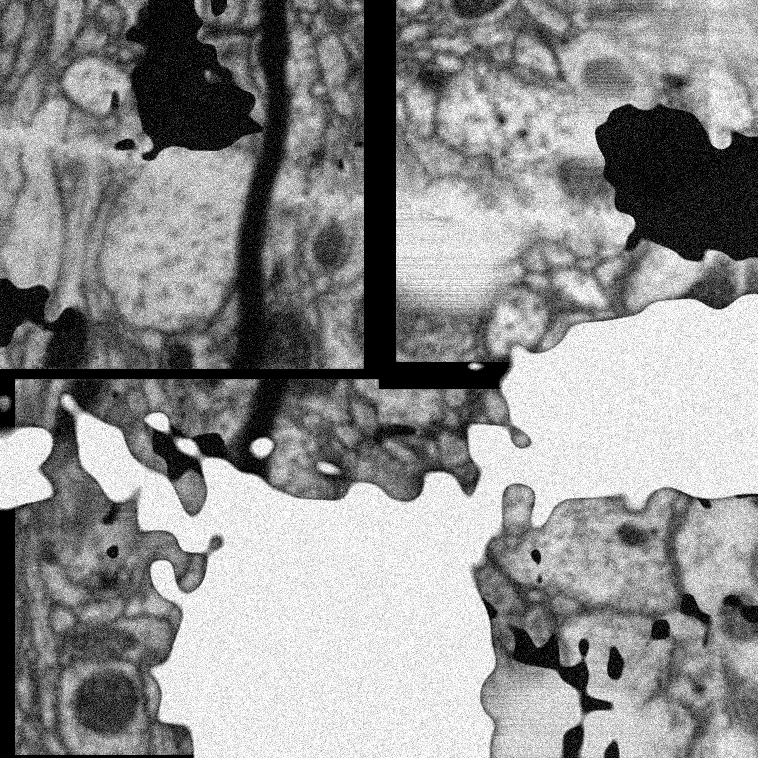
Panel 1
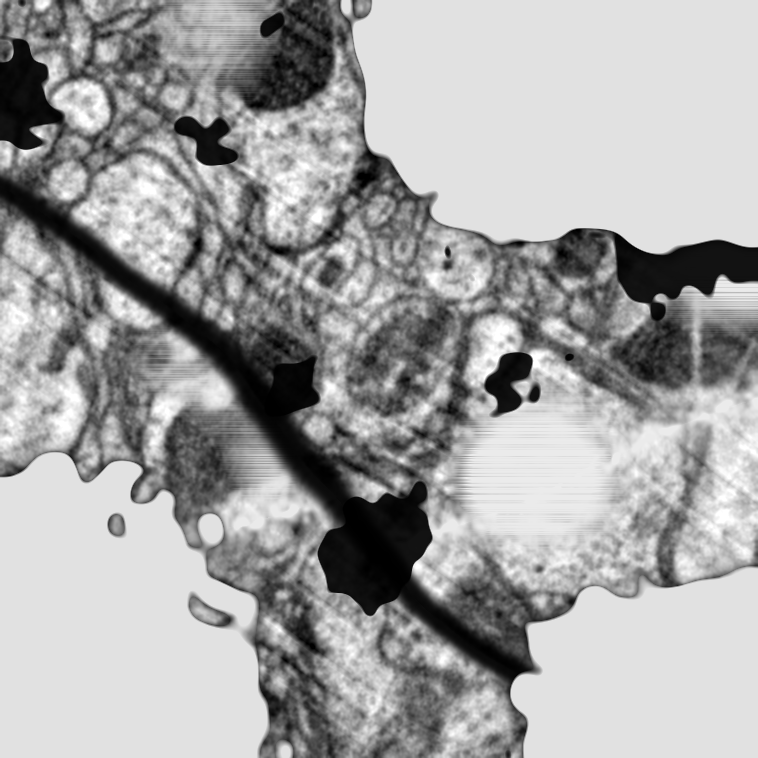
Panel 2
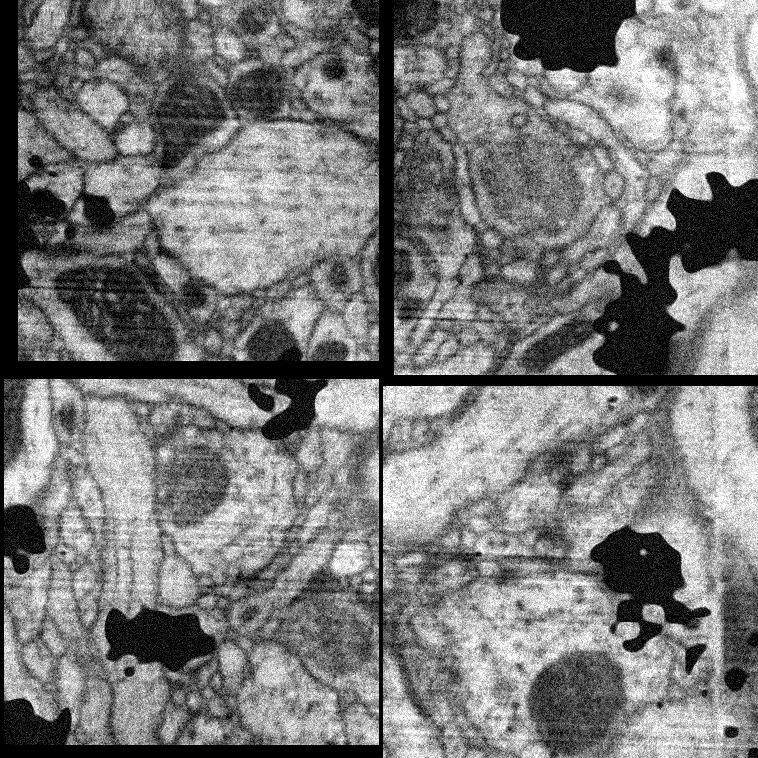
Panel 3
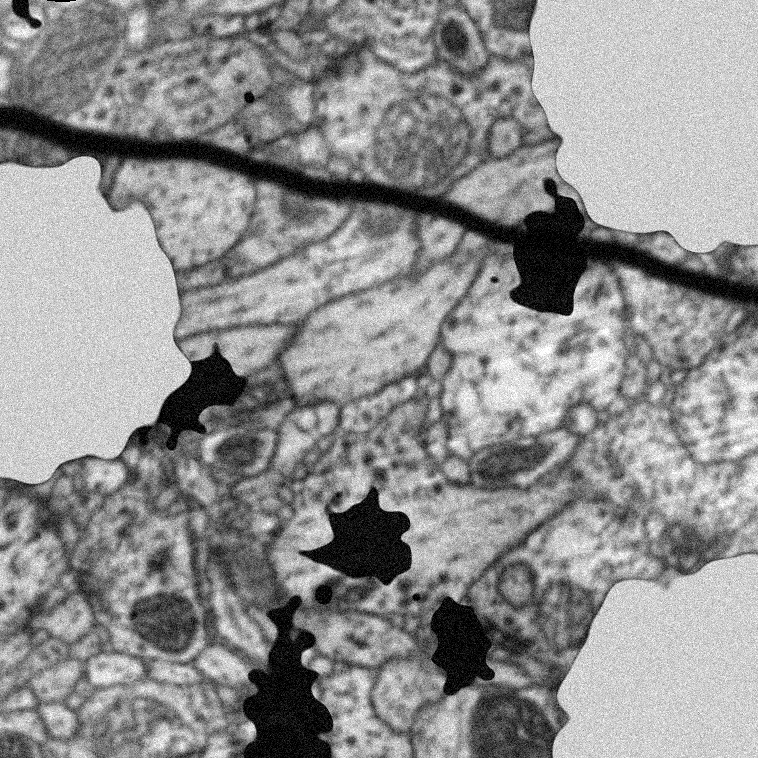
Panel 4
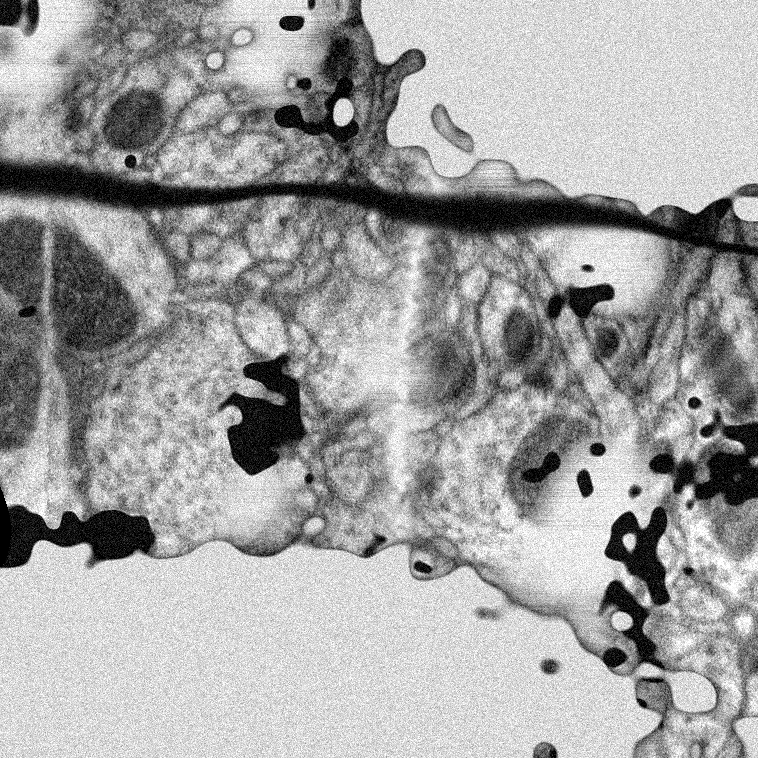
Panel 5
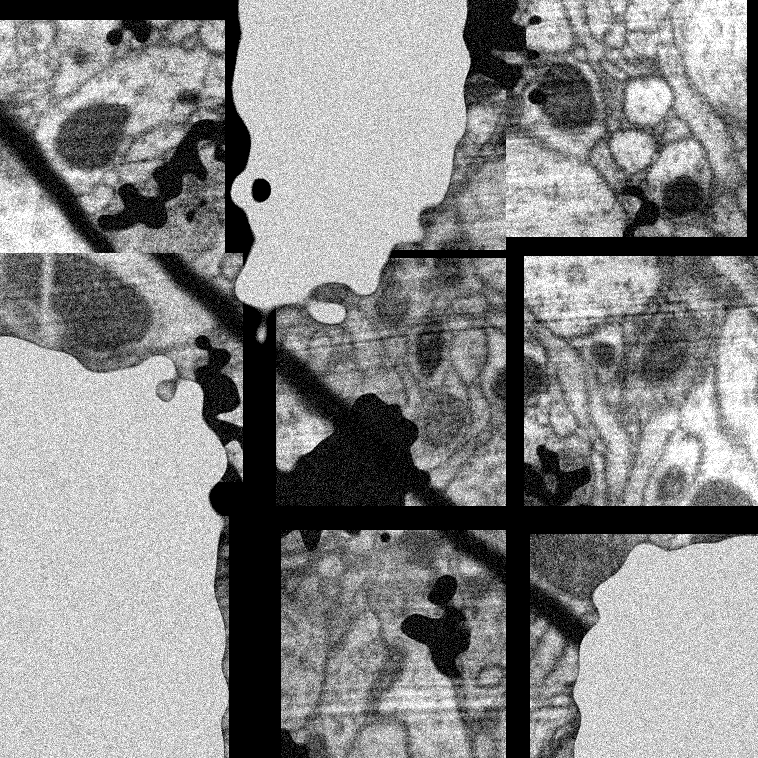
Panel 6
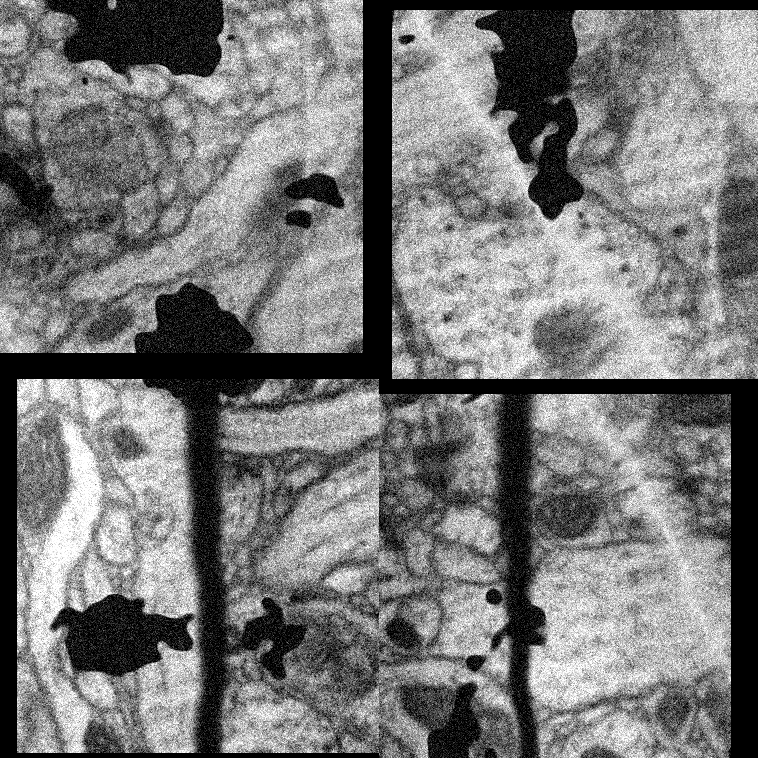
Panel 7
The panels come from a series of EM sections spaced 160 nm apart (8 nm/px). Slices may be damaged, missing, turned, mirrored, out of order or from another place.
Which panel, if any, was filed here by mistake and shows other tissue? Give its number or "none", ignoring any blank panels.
4

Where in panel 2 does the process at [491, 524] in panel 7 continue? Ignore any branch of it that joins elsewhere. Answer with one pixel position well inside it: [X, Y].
[82, 105]

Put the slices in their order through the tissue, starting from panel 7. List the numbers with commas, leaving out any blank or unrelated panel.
7, 3, 6, 5, 1, 2

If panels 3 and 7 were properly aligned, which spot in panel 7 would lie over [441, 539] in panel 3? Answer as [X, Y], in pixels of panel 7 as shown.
[435, 172]

